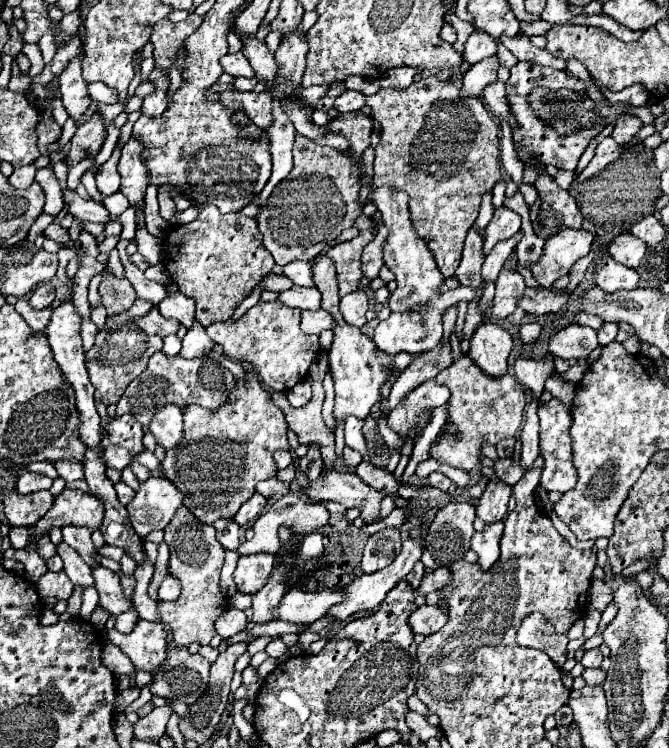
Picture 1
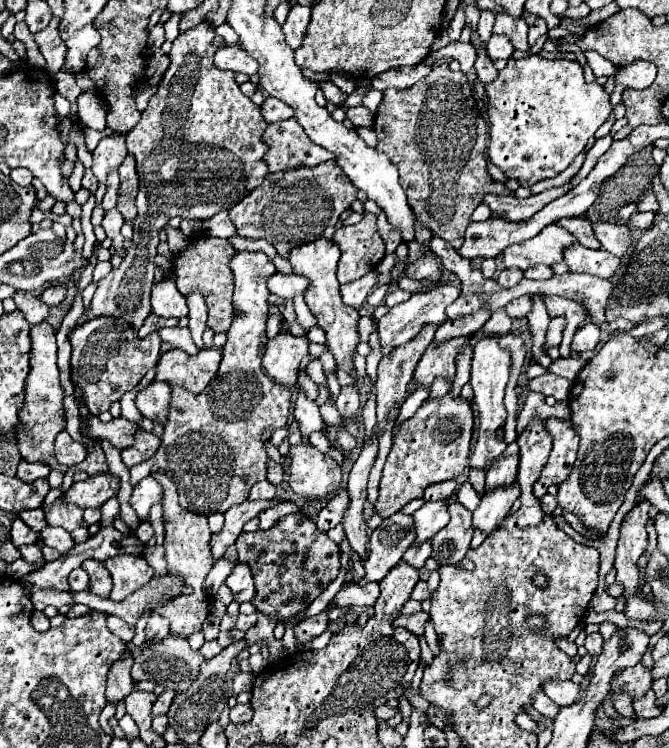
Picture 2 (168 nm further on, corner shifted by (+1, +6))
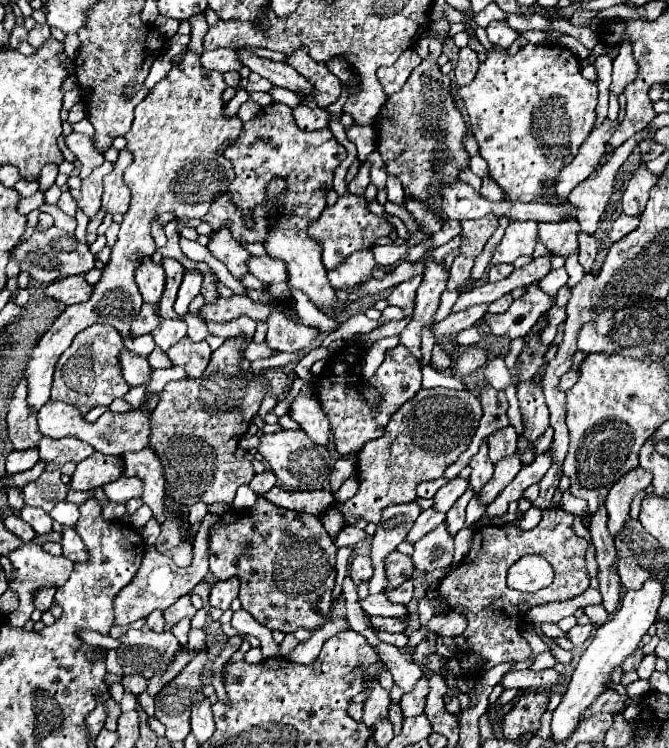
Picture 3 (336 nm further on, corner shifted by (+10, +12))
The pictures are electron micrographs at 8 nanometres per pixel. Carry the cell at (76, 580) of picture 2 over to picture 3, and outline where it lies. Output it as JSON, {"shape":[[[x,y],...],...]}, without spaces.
{"shape":[[[34,542],[22,544],[22,548],[10,552],[8,558],[10,558],[12,566],[14,566],[14,572],[12,572],[12,578],[8,582],[8,588],[18,596],[18,602],[20,602],[18,610],[8,616],[8,624],[14,626],[14,628],[24,628],[24,624],[30,620],[30,614],[32,614],[32,592],[38,592],[40,586],[60,588],[62,584],[66,584],[68,576],[72,574],[74,564],[68,558],[64,558],[64,556],[52,556],[52,554],[44,552]]]}

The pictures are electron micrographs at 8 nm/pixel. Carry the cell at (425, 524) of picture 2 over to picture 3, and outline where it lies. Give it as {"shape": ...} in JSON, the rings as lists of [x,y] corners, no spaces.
{"shape":[[[454,478],[448,484],[444,484],[434,496],[434,500],[436,500],[434,510],[448,512],[452,508],[452,504],[466,492],[466,488],[468,488],[468,480],[464,480],[464,478]]]}

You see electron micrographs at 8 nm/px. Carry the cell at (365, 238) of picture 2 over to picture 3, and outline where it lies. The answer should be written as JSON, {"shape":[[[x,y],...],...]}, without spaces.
{"shape":[[[348,192],[344,196],[340,196],[334,206],[328,206],[320,214],[318,220],[310,222],[310,228],[308,228],[310,238],[316,240],[322,248],[322,262],[324,262],[326,270],[336,268],[356,250],[372,248],[378,238],[388,236],[392,230],[394,230],[394,226],[384,216],[376,216],[368,210],[364,196],[356,196],[356,194],[348,194]]]}

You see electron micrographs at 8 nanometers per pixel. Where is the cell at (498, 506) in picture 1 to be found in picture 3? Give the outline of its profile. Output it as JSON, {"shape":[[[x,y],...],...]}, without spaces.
{"shape":[[[512,426],[508,428],[500,428],[496,432],[492,432],[488,436],[488,452],[490,452],[490,460],[496,462],[504,456],[510,456],[516,452],[516,430]]]}

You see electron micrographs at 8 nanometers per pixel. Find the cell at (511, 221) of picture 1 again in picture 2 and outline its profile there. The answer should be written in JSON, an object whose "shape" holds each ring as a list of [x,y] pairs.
{"shape":[[[563,184],[559,188],[549,188],[543,190],[541,194],[529,196],[529,198],[517,198],[517,196],[497,196],[497,194],[487,194],[483,202],[491,208],[491,212],[499,214],[503,220],[511,222],[525,222],[531,218],[537,210],[541,210],[545,204],[551,200],[563,196],[569,192],[569,184]]]}

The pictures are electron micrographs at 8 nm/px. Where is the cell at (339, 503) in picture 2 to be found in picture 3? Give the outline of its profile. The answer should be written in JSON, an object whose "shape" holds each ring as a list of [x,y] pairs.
{"shape":[[[340,458],[336,464],[334,464],[334,470],[332,470],[332,476],[330,476],[330,486],[332,486],[332,492],[336,492],[344,480],[348,480],[354,472],[354,462],[350,458]]]}

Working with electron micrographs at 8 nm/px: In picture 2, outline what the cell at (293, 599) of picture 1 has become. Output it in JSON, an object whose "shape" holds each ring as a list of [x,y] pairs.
{"shape":[[[347,582],[341,586],[341,590],[331,600],[333,606],[373,606],[379,596],[379,584],[369,582],[367,586],[361,586],[359,582]]]}

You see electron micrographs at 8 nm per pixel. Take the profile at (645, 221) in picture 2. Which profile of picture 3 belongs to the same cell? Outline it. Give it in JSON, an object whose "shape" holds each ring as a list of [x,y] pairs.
{"shape":[[[622,214],[622,216],[618,216],[618,218],[614,220],[614,224],[612,224],[608,236],[610,236],[612,242],[618,242],[618,240],[624,238],[626,234],[630,234],[634,228],[638,228],[638,224],[640,224],[640,218],[636,218],[636,216],[628,216],[628,214]]]}

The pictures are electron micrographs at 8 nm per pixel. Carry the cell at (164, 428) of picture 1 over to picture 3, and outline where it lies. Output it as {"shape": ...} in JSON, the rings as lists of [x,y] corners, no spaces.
{"shape":[[[126,348],[118,356],[120,356],[118,360],[120,360],[122,374],[130,386],[146,386],[150,382],[152,370],[150,370],[150,364],[146,358],[142,358]]]}

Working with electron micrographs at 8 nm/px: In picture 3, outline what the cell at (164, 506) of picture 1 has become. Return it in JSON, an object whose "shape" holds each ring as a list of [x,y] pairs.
{"shape":[[[122,476],[122,478],[118,478],[116,482],[104,484],[102,490],[104,490],[104,494],[106,494],[108,500],[126,504],[130,498],[140,498],[140,496],[142,496],[142,480]]]}

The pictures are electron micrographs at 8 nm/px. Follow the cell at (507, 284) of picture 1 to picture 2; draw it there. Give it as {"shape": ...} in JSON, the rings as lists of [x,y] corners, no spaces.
{"shape":[[[505,268],[499,276],[497,276],[497,284],[503,288],[511,288],[515,284],[519,284],[523,278],[523,272],[519,268]]]}

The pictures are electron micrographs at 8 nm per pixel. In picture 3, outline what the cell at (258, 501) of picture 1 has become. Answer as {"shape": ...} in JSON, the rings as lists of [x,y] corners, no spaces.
{"shape":[[[264,470],[262,474],[256,474],[256,476],[252,478],[250,488],[252,488],[256,494],[266,494],[266,492],[270,492],[270,490],[274,488],[274,484],[276,484],[276,476],[274,476],[274,472]]]}

